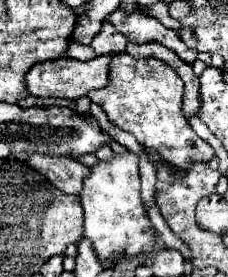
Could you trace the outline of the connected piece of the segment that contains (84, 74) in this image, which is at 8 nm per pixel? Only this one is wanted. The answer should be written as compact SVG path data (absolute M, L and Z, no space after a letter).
M111 55L95 57L91 61L77 61L77 59L55 59L43 61L29 69L25 77L25 85L29 95L33 97L59 97L59 99L79 99L87 95L91 89L101 89L107 85L107 71L109 71Z

